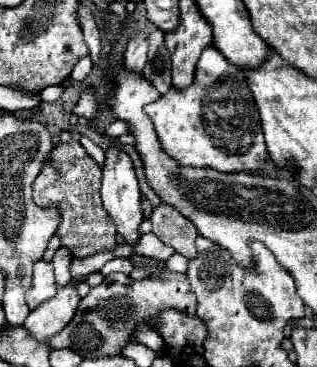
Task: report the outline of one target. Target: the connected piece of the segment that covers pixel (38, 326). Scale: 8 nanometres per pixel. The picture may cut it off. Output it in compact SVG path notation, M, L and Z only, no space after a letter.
M73 277L65 287L57 291L55 297L51 297L43 305L39 305L35 311L31 311L23 327L33 337L39 337L41 343L47 343L45 339L57 335L73 319L81 301L75 287L83 281L87 281L87 277Z

